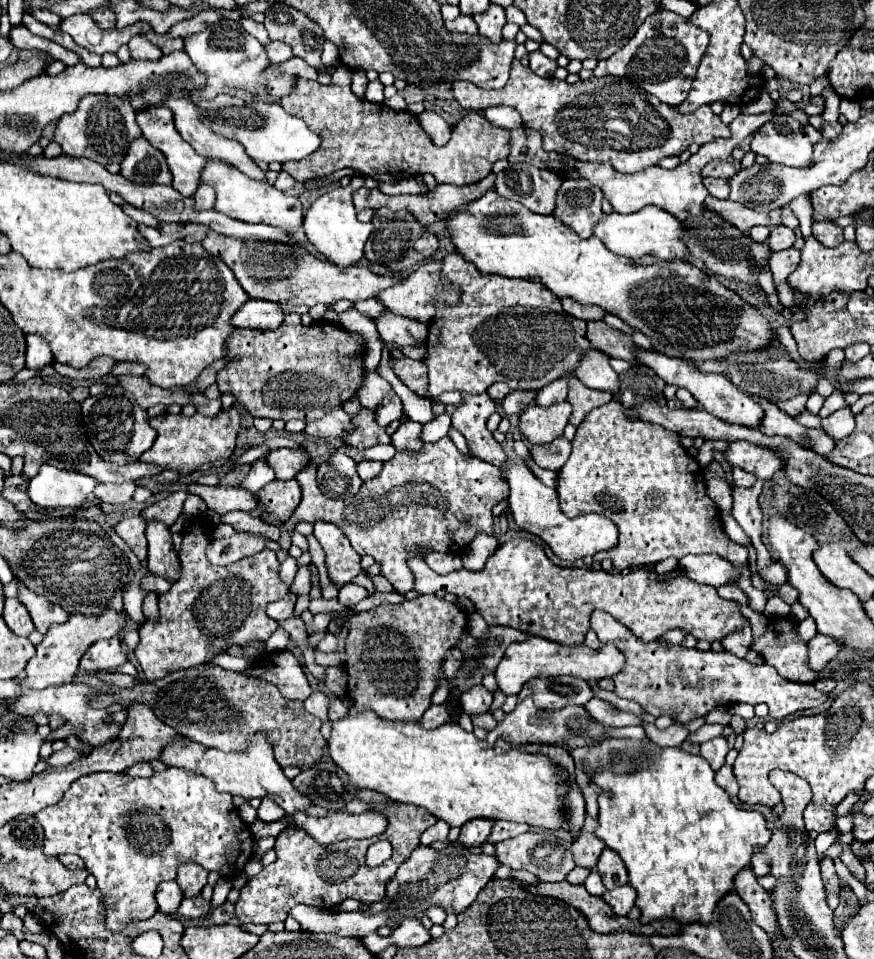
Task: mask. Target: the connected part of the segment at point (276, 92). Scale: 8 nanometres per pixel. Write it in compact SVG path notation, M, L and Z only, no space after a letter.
M290 58L290 60L282 62L282 64L270 64L262 72L262 78L264 78L268 94L274 100L278 100L278 102L294 90L296 82L300 78L304 78L304 80L316 80L316 76L318 76L318 72L314 68L310 68L300 58Z

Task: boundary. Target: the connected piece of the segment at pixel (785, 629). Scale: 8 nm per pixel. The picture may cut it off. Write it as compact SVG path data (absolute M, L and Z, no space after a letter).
M788 618L772 620L766 628L766 634L752 642L752 650L762 654L766 664L772 664L780 676L792 682L810 684L820 678L818 672L808 668L808 646L798 638L796 624L792 624Z

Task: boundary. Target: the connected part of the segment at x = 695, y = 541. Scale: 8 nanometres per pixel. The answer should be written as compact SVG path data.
M612 400L600 408L594 408L582 424L602 424L602 448L600 438L590 436L592 428L578 428L572 440L572 454L568 462L558 470L558 498L560 508L568 516L580 516L586 512L600 512L618 526L618 544L610 550L594 554L593 560L614 560L614 568L624 570L630 566L654 566L670 556L682 558L686 554L718 554L728 558L736 566L748 562L748 550L728 538L718 516L716 504L706 496L706 478L700 464L686 454L678 442L676 432L668 432L660 424L630 418L626 408Z

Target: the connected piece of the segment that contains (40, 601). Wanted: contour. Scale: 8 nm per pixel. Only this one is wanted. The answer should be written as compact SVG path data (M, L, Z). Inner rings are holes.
M18 582L18 600L30 612L32 622L40 634L46 634L52 624L64 624L70 618L70 614L64 608L48 602L46 596L40 596L40 594L28 590L22 582Z

